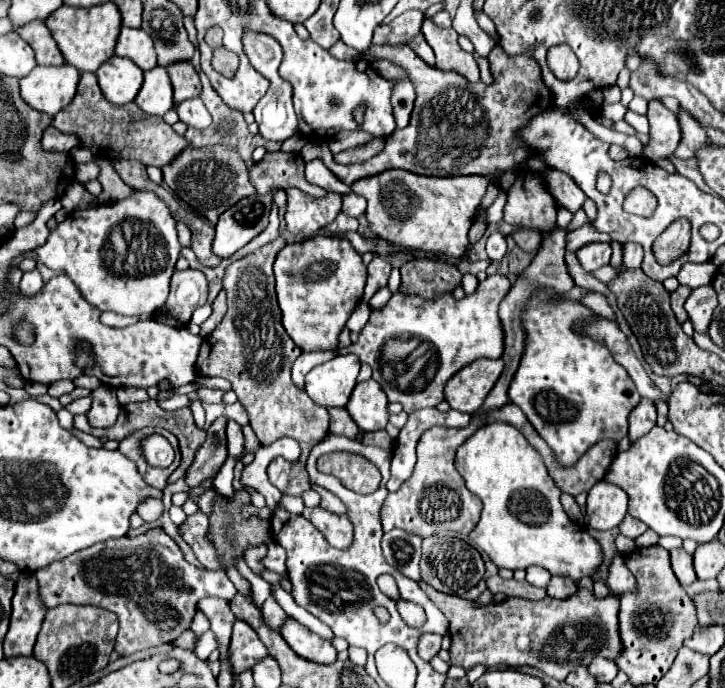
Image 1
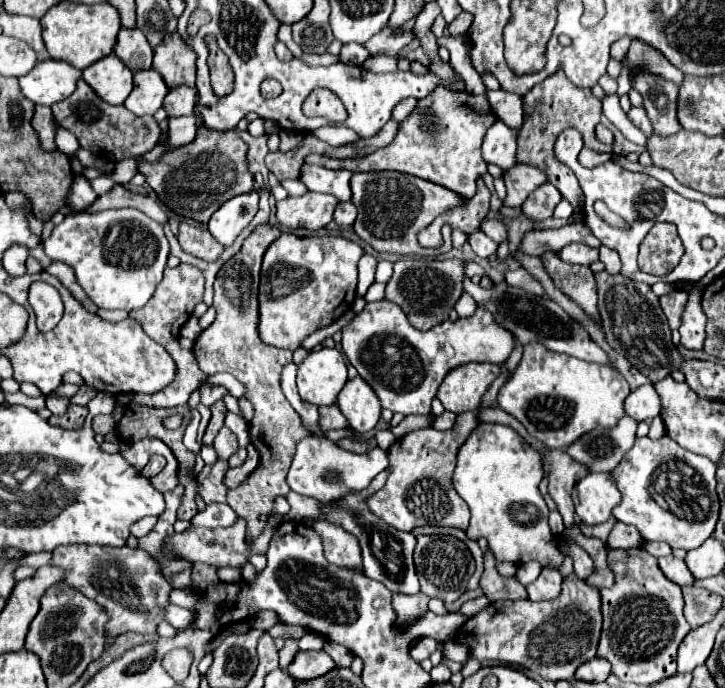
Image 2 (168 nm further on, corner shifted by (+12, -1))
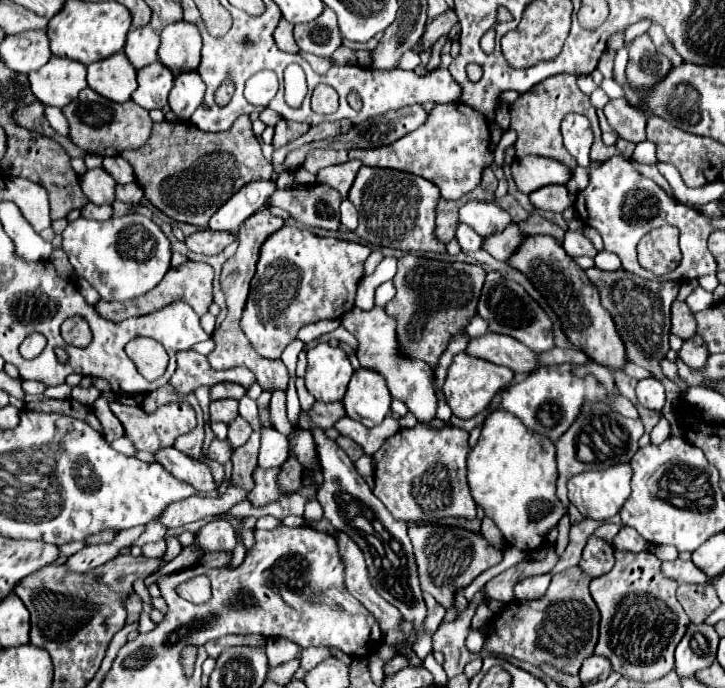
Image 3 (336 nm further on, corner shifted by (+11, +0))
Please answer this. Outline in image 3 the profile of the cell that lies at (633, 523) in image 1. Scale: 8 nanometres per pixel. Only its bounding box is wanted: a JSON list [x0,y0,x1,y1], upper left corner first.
[613,527,649,551]

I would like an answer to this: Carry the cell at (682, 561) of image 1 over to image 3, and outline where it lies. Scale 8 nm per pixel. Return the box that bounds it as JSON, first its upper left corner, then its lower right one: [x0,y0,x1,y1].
[663,561,707,583]

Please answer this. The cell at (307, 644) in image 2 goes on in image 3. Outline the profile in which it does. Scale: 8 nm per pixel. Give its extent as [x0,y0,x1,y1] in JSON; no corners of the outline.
[267,639,299,667]

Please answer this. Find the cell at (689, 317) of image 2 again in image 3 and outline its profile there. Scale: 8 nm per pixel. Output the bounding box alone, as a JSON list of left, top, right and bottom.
[679,335,709,369]

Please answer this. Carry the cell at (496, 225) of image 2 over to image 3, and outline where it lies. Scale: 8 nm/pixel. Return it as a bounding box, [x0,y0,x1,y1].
[459,201,511,237]

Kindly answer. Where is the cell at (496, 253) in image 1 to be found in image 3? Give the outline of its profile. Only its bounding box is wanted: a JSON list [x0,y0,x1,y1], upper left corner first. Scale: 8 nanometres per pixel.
[455,223,481,251]

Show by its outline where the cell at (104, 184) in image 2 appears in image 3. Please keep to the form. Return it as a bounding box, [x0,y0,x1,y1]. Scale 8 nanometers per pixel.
[117,183,143,205]

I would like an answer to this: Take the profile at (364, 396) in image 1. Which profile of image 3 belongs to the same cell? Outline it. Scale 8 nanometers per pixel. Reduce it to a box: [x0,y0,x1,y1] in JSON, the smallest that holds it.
[343,367,391,427]

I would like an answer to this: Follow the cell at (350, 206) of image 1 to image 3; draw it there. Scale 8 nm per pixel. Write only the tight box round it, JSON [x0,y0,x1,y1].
[341,199,357,231]

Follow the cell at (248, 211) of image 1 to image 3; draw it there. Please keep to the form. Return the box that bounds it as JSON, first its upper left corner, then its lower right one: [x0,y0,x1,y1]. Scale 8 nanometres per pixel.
[209,179,277,233]

